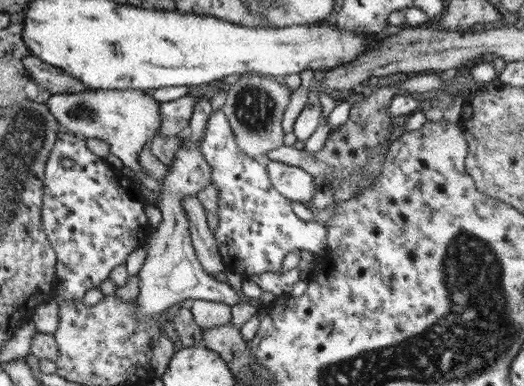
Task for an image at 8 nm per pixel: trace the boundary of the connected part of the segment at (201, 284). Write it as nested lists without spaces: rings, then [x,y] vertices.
[[[182,133],[181,145],[176,149],[172,163],[161,180],[157,208],[160,210],[162,220],[144,239],[146,257],[137,272],[139,291],[134,300],[137,308],[135,319],[138,322],[142,319],[153,319],[156,314],[182,300],[218,301],[230,306],[241,302],[230,285],[216,281],[203,271],[191,245],[186,214],[179,201],[184,196],[195,196],[196,192],[207,189],[210,173],[211,168],[202,156],[199,146],[188,139],[187,133]]]

